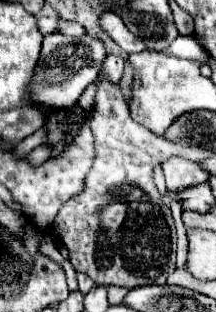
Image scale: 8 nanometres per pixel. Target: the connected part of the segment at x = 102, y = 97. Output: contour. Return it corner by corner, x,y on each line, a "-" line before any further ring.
97,79
97,97
95,97
95,115
91,119
91,131
93,131
93,137
95,137
95,159
93,159
93,167
89,171
89,175
85,177
85,187
81,193
77,193
73,199
69,199
61,211
57,213
55,217
55,223
53,223
53,241
57,245
57,249
61,251
61,255
75,267
75,271
81,271
81,273
87,273
95,283
101,283
101,285
117,285
117,287
127,287
127,289
135,289
135,287
143,287
143,285
165,285
167,283
167,277
175,271
175,251
177,251
177,233
175,233
175,223
173,223
173,215
169,211
169,207
163,203
161,199
161,193
157,191
155,183
153,183
153,167
155,163
161,163
165,157
171,157
171,155
191,155
191,149
183,147
183,145
173,145
169,143
165,137
159,137
151,131
147,131
145,127
141,127
139,123
135,123
131,117
129,117
129,109
125,105
125,99
121,95
121,89
119,85
113,85
113,83
107,83
101,79

